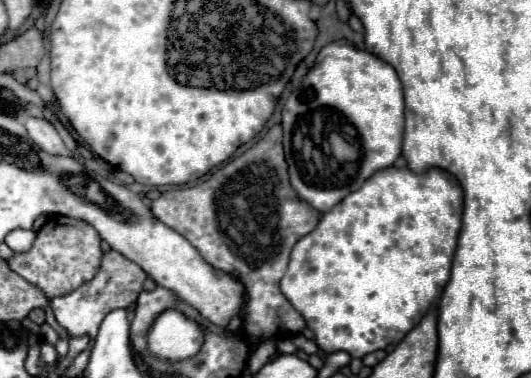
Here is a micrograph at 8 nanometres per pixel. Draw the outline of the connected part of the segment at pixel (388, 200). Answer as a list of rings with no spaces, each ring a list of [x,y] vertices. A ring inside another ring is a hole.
[[[395,166],[377,170],[371,178],[367,178],[367,182],[359,190],[351,192],[347,198],[343,198],[343,202],[335,204],[329,212],[325,212],[321,216],[317,228],[295,244],[295,248],[291,252],[291,262],[289,262],[287,272],[281,280],[281,292],[295,306],[295,310],[301,312],[307,326],[315,332],[315,340],[317,340],[319,348],[325,350],[327,354],[345,350],[353,358],[363,358],[369,352],[387,348],[389,344],[393,344],[393,340],[395,340],[395,344],[399,344],[403,340],[403,336],[415,324],[419,324],[419,320],[423,318],[423,312],[427,314],[429,308],[435,306],[435,302],[439,300],[439,296],[449,280],[451,260],[453,260],[457,236],[461,230],[461,214],[463,214],[463,188],[457,184],[457,180],[451,178],[449,172],[439,170],[439,168],[429,168],[427,172],[411,172],[407,168],[395,168]]]

